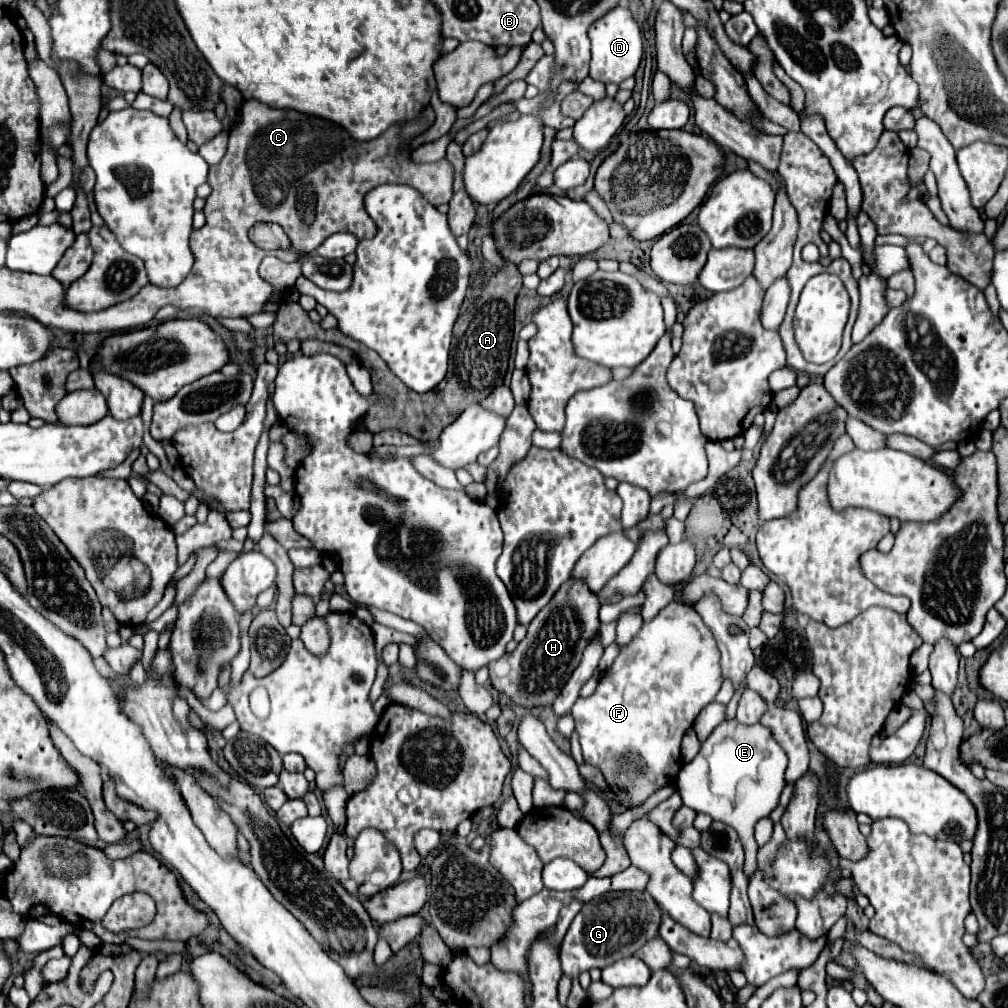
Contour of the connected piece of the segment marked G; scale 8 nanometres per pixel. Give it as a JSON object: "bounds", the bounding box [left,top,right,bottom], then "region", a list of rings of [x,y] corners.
{"bounds":[560,891,660,1001],"region":[[[614,891],[588,901],[582,907],[582,911],[574,917],[560,947],[562,973],[572,979],[570,1001],[586,1001],[586,991],[578,983],[578,975],[582,971],[594,967],[602,969],[622,957],[634,955],[640,949],[640,945],[644,945],[658,933],[658,927],[660,911],[648,891]]]}

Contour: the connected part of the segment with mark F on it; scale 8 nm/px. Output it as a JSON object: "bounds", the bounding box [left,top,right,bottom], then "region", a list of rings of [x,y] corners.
{"bounds":[572,603,720,807],"region":[[[684,603],[666,605],[652,621],[642,623],[640,633],[628,645],[620,647],[612,667],[602,673],[594,695],[574,703],[572,717],[576,721],[584,761],[604,773],[622,805],[634,807],[644,803],[650,793],[668,785],[680,771],[682,737],[692,727],[698,713],[714,701],[720,685],[720,653],[702,617]]]}

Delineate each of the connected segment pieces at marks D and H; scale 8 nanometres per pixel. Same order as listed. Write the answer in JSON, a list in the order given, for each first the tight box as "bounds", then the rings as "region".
[{"bounds":[588,7,644,85],"region":[[[616,7],[600,21],[596,21],[588,29],[588,37],[592,41],[592,61],[590,61],[590,77],[604,85],[614,83],[620,85],[624,79],[634,77],[642,55],[644,55],[644,39],[638,23],[634,21],[630,9]]]},{"bounds":[488,581,600,709],"region":[[[566,581],[528,625],[528,635],[518,643],[518,647],[510,655],[506,653],[488,665],[492,687],[512,697],[524,709],[550,707],[580,663],[588,641],[592,641],[600,629],[598,609],[600,601],[584,581]]]}]

